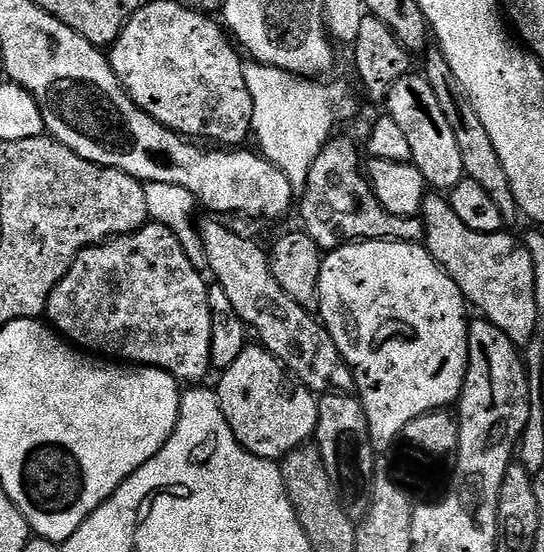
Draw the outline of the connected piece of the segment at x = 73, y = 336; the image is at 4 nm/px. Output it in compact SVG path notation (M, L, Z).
M152 222L144 224L139 230L135 230L126 236L115 236L111 240L106 240L103 244L94 244L91 248L85 248L75 258L71 270L61 280L59 286L49 295L49 307L47 309L47 320L50 325L68 343L93 354L100 354L105 358L112 358L117 362L128 362L133 366L144 366L146 368L158 368L164 372L169 372L178 382L185 386L197 386L208 378L209 372L213 368L211 362L211 306L209 305L210 285L205 284L206 277L187 259L187 254L179 242L179 238L167 226L154 224Z

